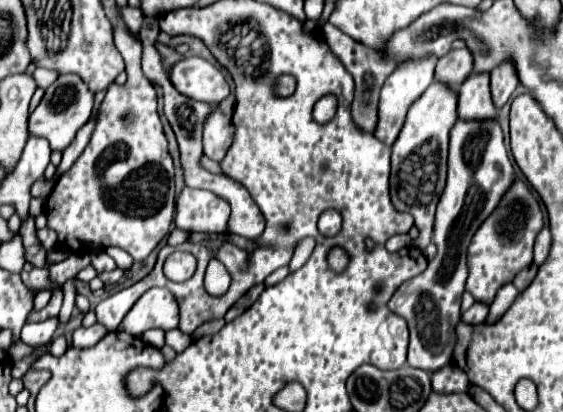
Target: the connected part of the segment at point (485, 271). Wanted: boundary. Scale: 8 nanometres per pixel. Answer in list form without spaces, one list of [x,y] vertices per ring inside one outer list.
[[[516,178],[516,182],[504,194],[498,208],[478,228],[478,232],[474,234],[474,238],[470,242],[468,256],[466,256],[466,262],[468,262],[466,290],[476,300],[482,300],[482,302],[490,304],[494,300],[496,290],[502,284],[512,282],[512,278],[516,276],[518,270],[532,264],[534,238],[536,238],[536,234],[542,226],[544,226],[544,216],[542,216],[542,210],[540,210],[540,202],[534,198],[528,184],[524,184]]]

